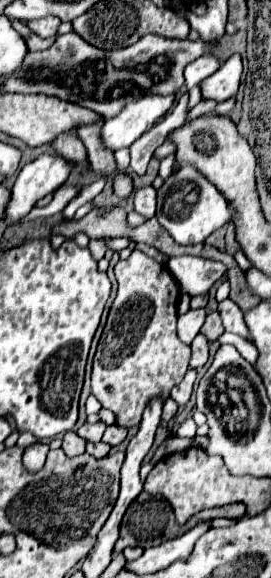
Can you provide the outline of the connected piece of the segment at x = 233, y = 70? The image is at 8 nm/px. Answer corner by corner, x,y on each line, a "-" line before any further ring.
233,54
213,76
205,78
205,82
201,84
203,98
215,98
217,102
223,102
235,96
241,84
241,72
243,72
241,56

